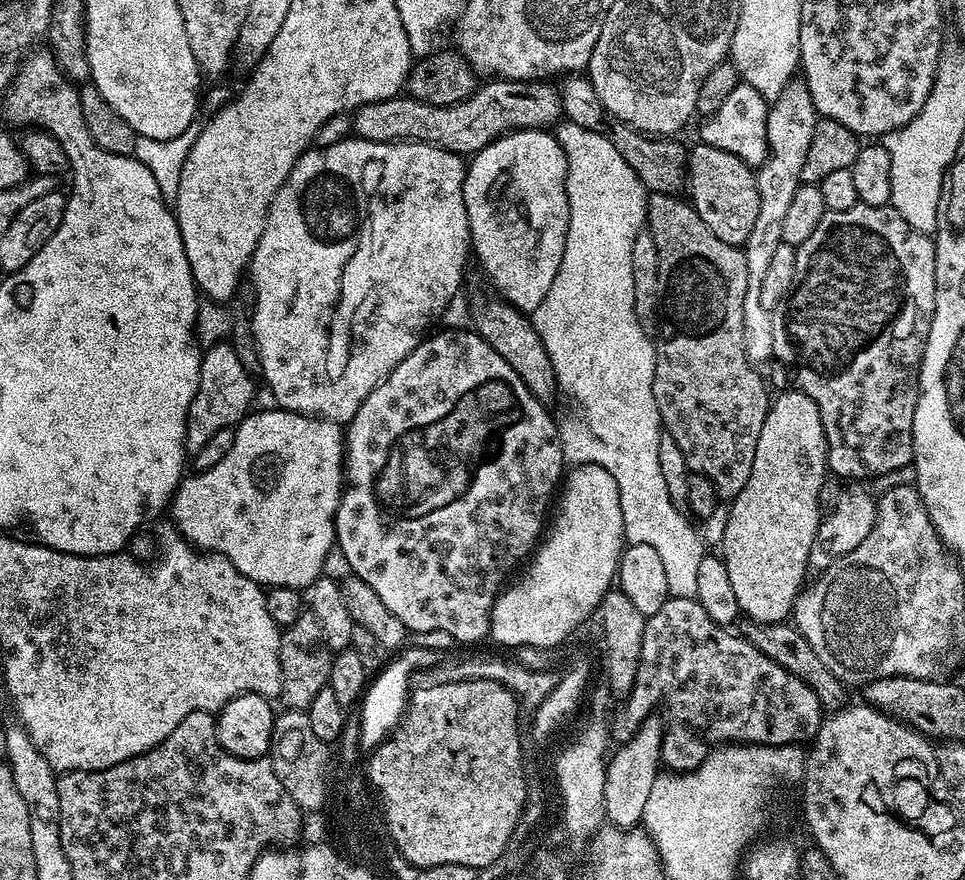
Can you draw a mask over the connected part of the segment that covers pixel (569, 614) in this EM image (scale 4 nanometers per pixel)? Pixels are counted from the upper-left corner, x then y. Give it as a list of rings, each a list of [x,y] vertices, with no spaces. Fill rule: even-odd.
[[[577,464],[563,477],[558,504],[559,500],[556,521],[553,524],[551,521],[546,535],[527,561],[523,569],[524,577],[513,588],[505,587],[492,606],[491,639],[508,648],[552,648],[562,643],[575,630],[576,624],[582,623],[591,612],[593,615],[599,609],[600,599],[617,579],[620,554],[626,541],[622,506],[614,478],[610,478],[610,474],[606,474],[606,470],[597,464]]]

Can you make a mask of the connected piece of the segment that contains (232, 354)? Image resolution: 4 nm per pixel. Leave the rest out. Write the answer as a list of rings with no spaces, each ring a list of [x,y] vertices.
[[[219,342],[209,347],[200,357],[200,381],[198,390],[190,402],[184,447],[194,454],[218,434],[223,428],[235,429],[236,425],[248,415],[253,407],[252,395],[256,388],[252,385],[252,376],[240,356],[228,342]]]

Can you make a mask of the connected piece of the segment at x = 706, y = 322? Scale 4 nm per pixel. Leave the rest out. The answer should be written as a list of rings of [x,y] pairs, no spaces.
[[[652,192],[648,196],[648,214],[646,217],[646,230],[654,238],[654,247],[658,250],[658,282],[660,283],[660,303],[662,316],[668,319],[668,325],[664,328],[664,341],[659,341],[656,348],[656,369],[654,370],[654,402],[658,406],[660,423],[663,431],[678,442],[682,450],[682,458],[686,458],[686,466],[689,473],[710,478],[717,497],[721,501],[731,502],[736,495],[746,486],[750,478],[750,470],[754,466],[754,450],[758,450],[758,434],[762,434],[762,422],[766,422],[770,407],[770,395],[764,380],[759,376],[757,369],[748,361],[748,355],[744,349],[744,327],[742,326],[742,302],[746,298],[746,258],[743,251],[737,245],[722,242],[702,218],[693,210],[687,199],[679,200],[679,195],[671,192]]]

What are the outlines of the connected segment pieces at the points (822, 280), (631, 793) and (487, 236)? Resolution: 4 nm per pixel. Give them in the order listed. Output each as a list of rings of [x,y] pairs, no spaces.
[[[857,202],[850,210],[842,210],[841,212],[825,212],[822,222],[818,222],[818,227],[814,229],[814,234],[810,234],[810,238],[806,238],[806,242],[795,245],[796,250],[796,282],[786,301],[786,309],[788,313],[784,316],[784,325],[781,323],[774,334],[774,356],[778,361],[789,364],[792,367],[792,380],[799,391],[806,393],[814,403],[818,406],[818,414],[822,418],[822,426],[824,427],[824,437],[828,439],[828,472],[833,477],[839,478],[844,482],[867,482],[871,476],[888,476],[891,472],[896,472],[899,468],[909,467],[912,464],[912,431],[914,430],[914,410],[918,406],[918,398],[920,397],[920,361],[924,359],[924,347],[928,345],[928,335],[930,334],[930,326],[932,325],[932,316],[936,313],[936,246],[933,237],[927,232],[919,232],[914,230],[914,226],[910,226],[910,222],[906,222],[906,218],[902,218],[902,214],[898,214],[895,208],[891,206],[866,206]]]
[[[649,715],[642,726],[628,740],[623,741],[616,753],[611,753],[604,774],[604,815],[609,825],[631,830],[644,819],[650,789],[662,768],[660,751],[664,741],[664,722],[659,715]]]
[[[526,128],[522,132],[510,132],[506,136],[500,136],[492,144],[488,144],[482,151],[471,157],[464,173],[464,201],[466,202],[466,214],[468,215],[468,230],[470,233],[470,244],[474,249],[474,256],[480,259],[484,272],[493,289],[498,293],[501,300],[506,300],[514,307],[519,308],[525,314],[531,314],[536,307],[546,298],[546,290],[550,290],[550,280],[554,274],[558,274],[558,266],[564,257],[566,246],[566,234],[568,233],[568,163],[564,157],[564,147],[556,141],[555,135],[544,130]]]

